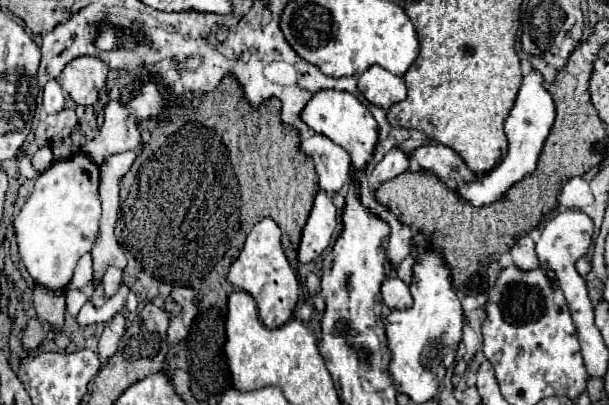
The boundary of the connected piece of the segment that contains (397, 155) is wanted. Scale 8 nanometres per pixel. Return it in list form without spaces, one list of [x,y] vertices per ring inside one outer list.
[[[393,147],[381,161],[379,165],[373,169],[371,177],[369,177],[369,183],[371,187],[379,187],[381,183],[405,173],[409,169],[409,155],[399,149],[399,147]]]

